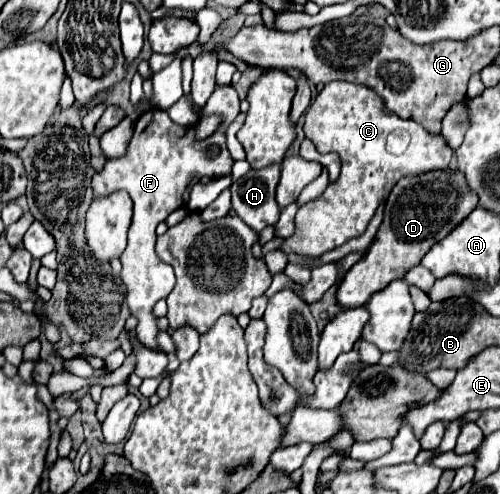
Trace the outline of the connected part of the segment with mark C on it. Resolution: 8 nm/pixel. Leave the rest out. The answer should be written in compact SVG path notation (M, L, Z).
M331 81L323 87L323 91L313 99L309 111L307 111L307 123L303 125L305 137L315 143L315 147L321 153L335 151L341 157L341 175L337 181L333 181L323 195L317 199L305 203L299 207L295 215L297 231L293 237L289 237L281 249L285 253L297 251L303 255L323 255L335 247L341 247L353 237L363 235L369 221L373 219L377 207L383 199L391 193L391 189L409 175L421 175L427 171L443 171L449 167L449 161L453 157L453 149L445 143L443 133L429 133L421 123L413 119L401 119L393 111L389 111L383 103L383 97L379 97L371 87L365 87L361 83L347 83L347 81Z

